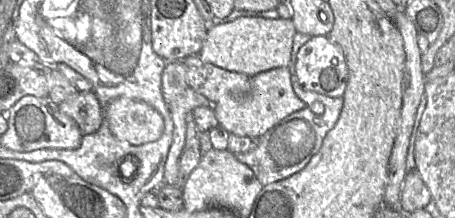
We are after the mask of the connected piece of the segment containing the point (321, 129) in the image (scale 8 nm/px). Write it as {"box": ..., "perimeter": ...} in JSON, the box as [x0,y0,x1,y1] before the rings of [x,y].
{"box":[234,33,343,186],"perimeter":[[[296,33],[293,41],[293,48],[291,53],[291,62],[288,65],[288,68],[291,71],[291,83],[296,96],[304,103],[304,107],[292,114],[288,115],[272,128],[270,128],[266,133],[259,137],[258,146],[247,153],[238,153],[234,154],[241,163],[247,165],[256,175],[259,182],[266,186],[268,184],[286,179],[291,175],[300,172],[306,167],[311,158],[320,150],[323,140],[326,134],[335,126],[341,110],[343,108],[343,98],[332,98],[317,92],[304,90],[295,75],[294,65],[296,61],[296,56],[300,48],[311,38],[312,36]]]}

